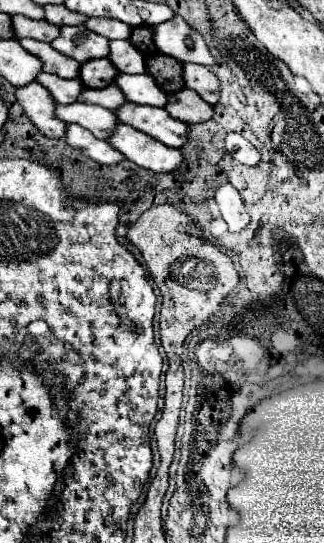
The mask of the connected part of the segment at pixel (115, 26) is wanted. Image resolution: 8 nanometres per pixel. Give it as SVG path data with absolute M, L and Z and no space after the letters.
M90 17L86 21L86 27L94 33L100 33L108 39L128 39L130 37L130 25L116 21L116 19L108 19L108 17Z

